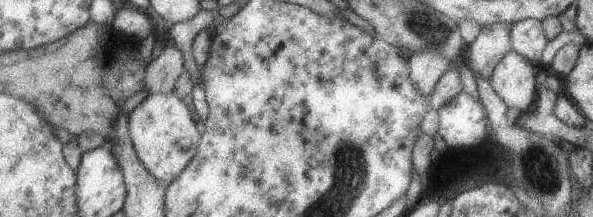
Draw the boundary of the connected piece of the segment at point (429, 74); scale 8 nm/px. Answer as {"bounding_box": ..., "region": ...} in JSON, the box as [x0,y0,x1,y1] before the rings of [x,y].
{"bounding_box":[409,47,452,97],"region":[[[429,47],[429,51],[413,54],[409,61],[413,83],[427,97],[433,95],[441,77],[452,67],[449,59],[441,57],[437,51],[433,51],[433,47]]]}

